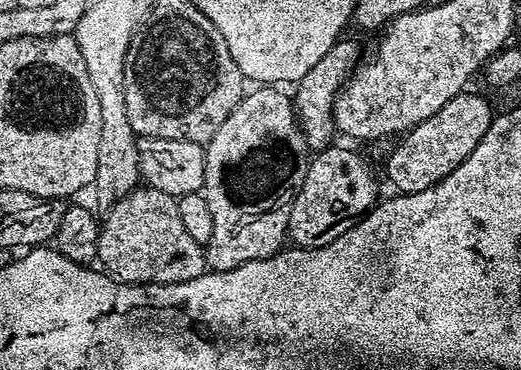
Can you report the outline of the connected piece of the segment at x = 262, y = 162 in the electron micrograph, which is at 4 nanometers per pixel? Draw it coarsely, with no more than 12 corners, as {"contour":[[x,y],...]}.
{"contour":[[260,86],[204,149],[214,272],[285,247],[310,149]]}

